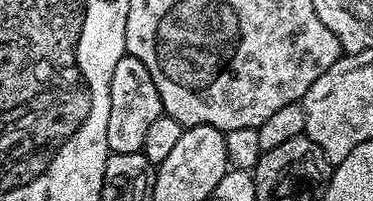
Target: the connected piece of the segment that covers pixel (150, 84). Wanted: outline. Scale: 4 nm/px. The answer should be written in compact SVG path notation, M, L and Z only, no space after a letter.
M125 53L124 58L114 64L114 76L110 84L110 120L106 124L109 151L113 154L143 151L150 124L163 114L164 105L158 96L158 88L154 88L154 80L150 80L146 64Z

